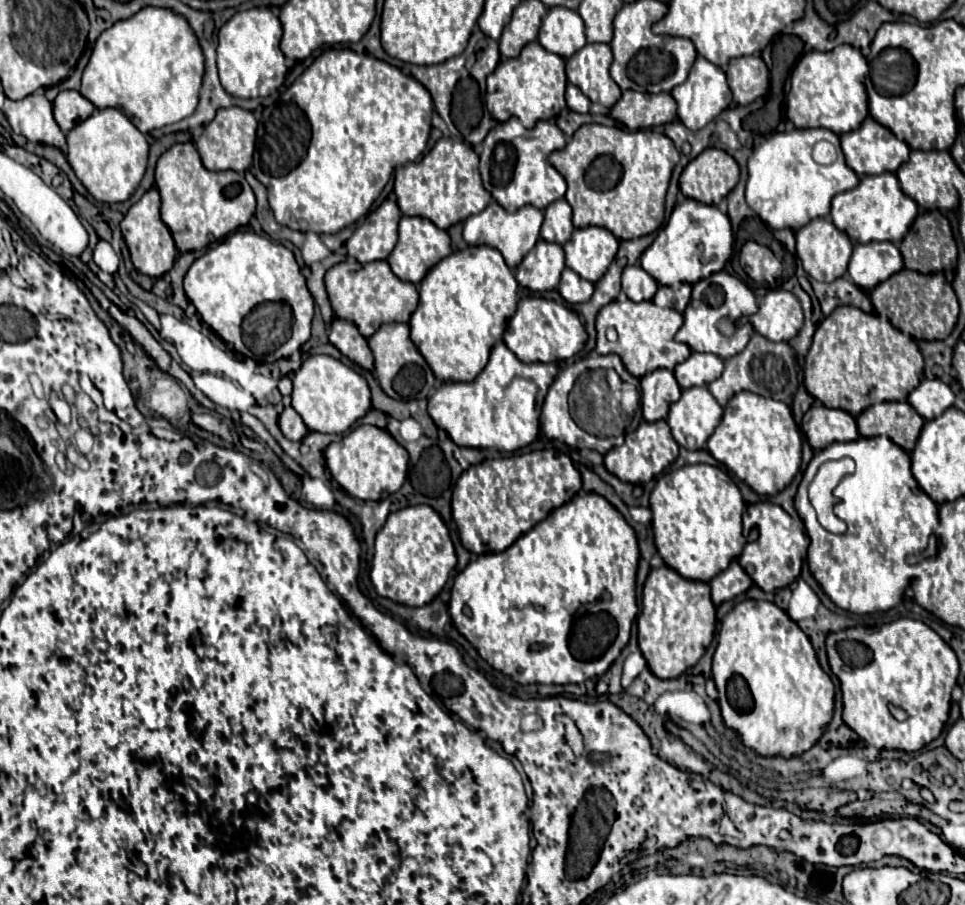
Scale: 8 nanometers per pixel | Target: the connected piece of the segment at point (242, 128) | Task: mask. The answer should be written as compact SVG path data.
M241 107L219 109L217 117L209 125L205 125L199 141L195 143L205 169L209 171L233 169L233 171L243 173L251 165L251 159L253 159L255 131L257 131L257 119L253 117L251 111L245 111Z

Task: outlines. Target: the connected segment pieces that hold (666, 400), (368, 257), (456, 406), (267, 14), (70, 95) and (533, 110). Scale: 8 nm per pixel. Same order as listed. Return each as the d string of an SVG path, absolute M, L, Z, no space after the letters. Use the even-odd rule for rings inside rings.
M657 369L641 377L641 409L647 421L667 419L669 407L681 397L681 387L669 369Z
M383 201L375 211L371 211L365 221L355 229L347 241L347 253L359 263L371 263L387 259L397 243L397 225L401 211L395 201Z
M499 341L491 351L487 367L473 381L443 381L437 387L429 399L429 415L461 447L517 451L539 436L541 403L555 375L555 363L523 363Z
M270 7L237 12L219 29L217 69L221 85L229 95L241 99L267 97L284 84L289 70L285 67L285 55L279 49L281 35L281 21Z
M61 91L53 101L53 115L63 133L85 121L93 113L95 105L87 101L79 91Z
M537 41L527 43L521 51L521 55L517 59L503 59L497 69L489 75L487 79L487 109L489 113L493 113L493 117L497 121L507 121L509 117L519 117L523 119L529 127L533 127L537 121L541 119L555 119L561 109L565 109L565 85L567 85L567 77L565 77L565 59L545 51Z

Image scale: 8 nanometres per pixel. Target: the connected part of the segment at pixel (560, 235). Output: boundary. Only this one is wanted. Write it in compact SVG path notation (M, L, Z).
M565 199L553 201L545 209L545 221L541 227L541 237L551 243L563 245L571 233L573 233L573 221L571 221L571 207Z

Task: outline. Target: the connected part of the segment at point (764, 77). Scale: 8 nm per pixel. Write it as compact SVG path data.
M759 55L737 57L729 61L727 77L733 101L739 105L753 103L769 89L769 69Z

